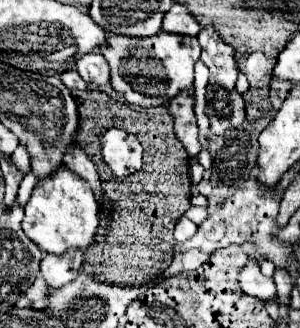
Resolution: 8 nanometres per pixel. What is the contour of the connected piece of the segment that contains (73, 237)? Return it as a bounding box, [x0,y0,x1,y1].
[23,164,99,254]

